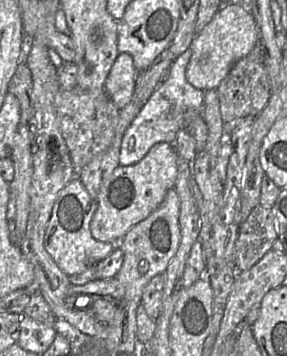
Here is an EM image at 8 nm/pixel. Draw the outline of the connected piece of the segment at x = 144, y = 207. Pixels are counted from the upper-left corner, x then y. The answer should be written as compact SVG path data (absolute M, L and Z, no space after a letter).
M171 143L154 145L145 157L130 166L118 166L102 184L97 197L97 209L90 231L100 242L121 241L127 232L149 217L163 202L169 190L176 184L178 155Z

